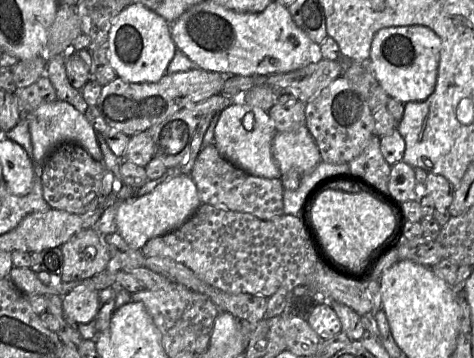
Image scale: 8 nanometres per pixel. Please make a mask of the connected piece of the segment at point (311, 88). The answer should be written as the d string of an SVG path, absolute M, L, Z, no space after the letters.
M322 59L290 73L273 75L268 87L281 86L299 102L308 102L324 86L342 77L344 72L339 59Z

